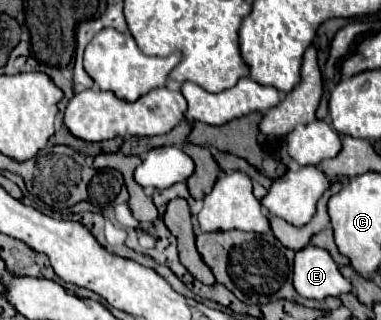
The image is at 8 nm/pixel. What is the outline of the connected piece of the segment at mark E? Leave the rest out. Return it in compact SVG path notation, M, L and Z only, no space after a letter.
M315 245L295 251L293 285L301 297L319 301L329 295L339 297L341 293L351 291L351 283L339 273L331 255Z

